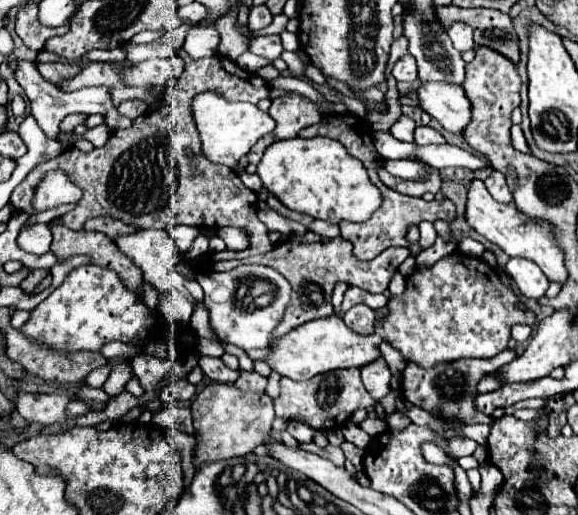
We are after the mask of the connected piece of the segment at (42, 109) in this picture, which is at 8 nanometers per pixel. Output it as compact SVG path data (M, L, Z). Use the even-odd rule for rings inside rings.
M22 60L18 62L18 68L16 68L16 80L20 82L20 86L24 88L26 96L30 98L32 102L32 114L38 122L38 126L42 128L42 132L56 140L58 136L58 124L64 120L64 116L68 114L74 114L74 112L82 112L82 114L104 114L106 116L106 124L114 130L114 124L116 124L116 118L120 116L118 110L112 106L112 100L110 100L110 94L108 90L104 88L82 88L78 92L62 92L58 90L52 82L46 82L40 72L36 70L36 66L32 62Z

